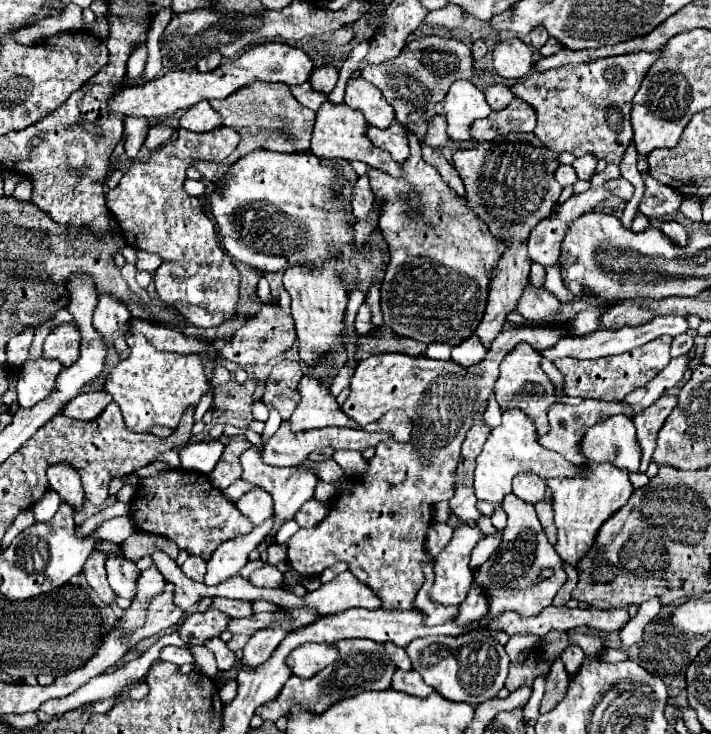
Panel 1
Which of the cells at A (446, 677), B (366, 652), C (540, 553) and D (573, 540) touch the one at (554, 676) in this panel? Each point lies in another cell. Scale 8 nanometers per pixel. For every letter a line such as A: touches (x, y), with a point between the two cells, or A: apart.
A: apart
B: apart
C: apart
D: apart

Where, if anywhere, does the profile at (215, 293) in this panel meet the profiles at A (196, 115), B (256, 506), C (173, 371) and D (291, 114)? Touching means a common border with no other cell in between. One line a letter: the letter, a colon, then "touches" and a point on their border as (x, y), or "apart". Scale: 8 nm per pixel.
A: touches (200, 132)
B: apart
C: apart
D: touches (236, 146)

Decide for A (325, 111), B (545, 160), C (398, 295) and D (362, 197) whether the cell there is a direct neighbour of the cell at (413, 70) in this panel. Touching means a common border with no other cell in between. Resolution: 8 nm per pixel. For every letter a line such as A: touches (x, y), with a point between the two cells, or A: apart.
A: apart
B: touches (459, 176)
C: touches (434, 166)
D: apart

